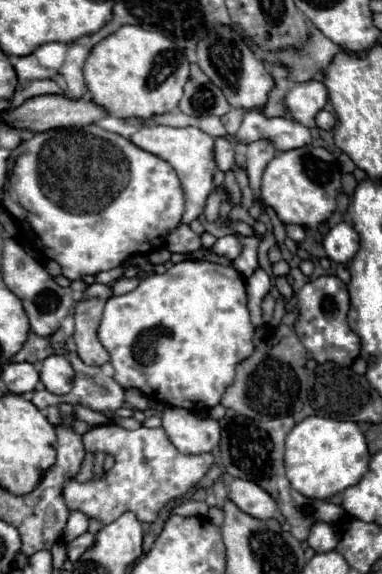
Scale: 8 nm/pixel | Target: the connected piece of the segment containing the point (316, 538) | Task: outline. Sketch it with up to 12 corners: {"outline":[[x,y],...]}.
{"outline":[[315,522],[307,542],[315,552],[335,550],[331,524]]}

